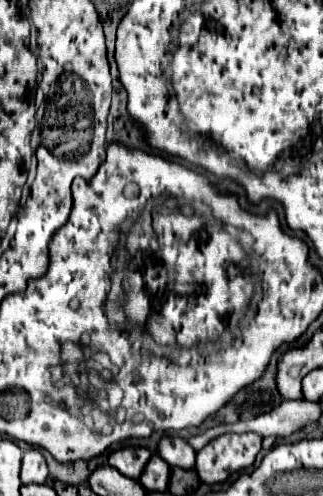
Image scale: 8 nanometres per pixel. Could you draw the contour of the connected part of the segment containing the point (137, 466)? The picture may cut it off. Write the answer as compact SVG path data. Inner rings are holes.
M123 448L109 454L109 464L117 468L123 476L139 480L149 458L151 458L151 452L147 448Z

